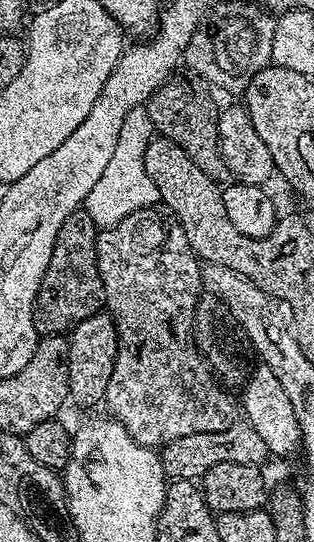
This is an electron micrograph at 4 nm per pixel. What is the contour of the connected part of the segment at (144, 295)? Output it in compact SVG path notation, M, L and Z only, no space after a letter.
M157 208L142 209L139 213L133 213L115 225L113 229L104 229L98 235L98 266L100 267L100 275L102 282L106 288L106 301L108 302L109 312L115 321L118 322L118 362L112 371L112 379L110 386L106 392L106 401L110 405L109 412L113 414L117 420L132 435L132 439L136 439L138 445L147 447L164 447L169 441L176 439L184 439L184 435L200 435L201 433L211 433L212 431L228 431L228 427L239 424L240 421L240 405L237 400L234 401L229 397L227 390L220 384L219 378L215 376L206 358L198 350L198 344L194 339L194 316L198 311L200 298L203 296L202 287L202 265L200 258L192 251L192 247L188 243L188 235L184 231L184 227L173 216L165 215L161 217Z

